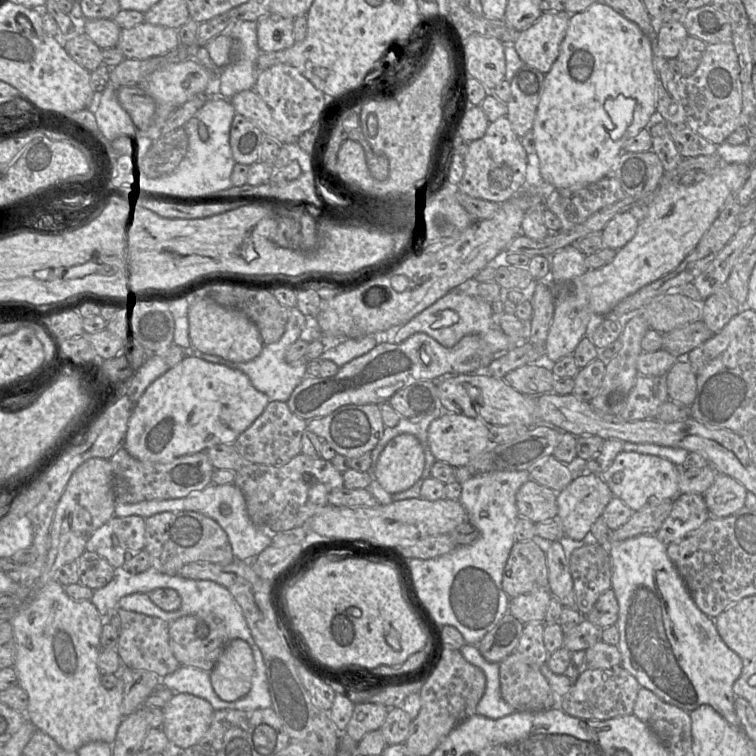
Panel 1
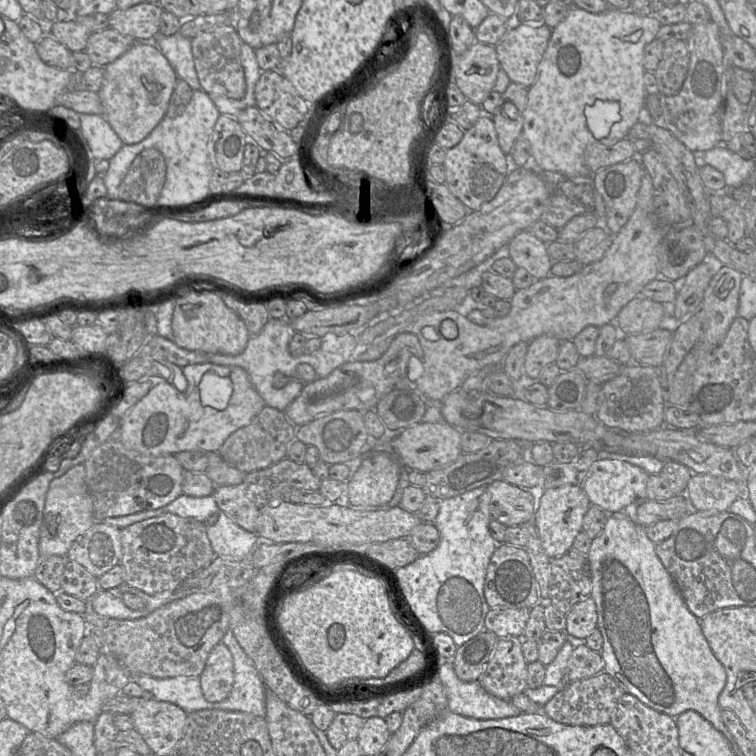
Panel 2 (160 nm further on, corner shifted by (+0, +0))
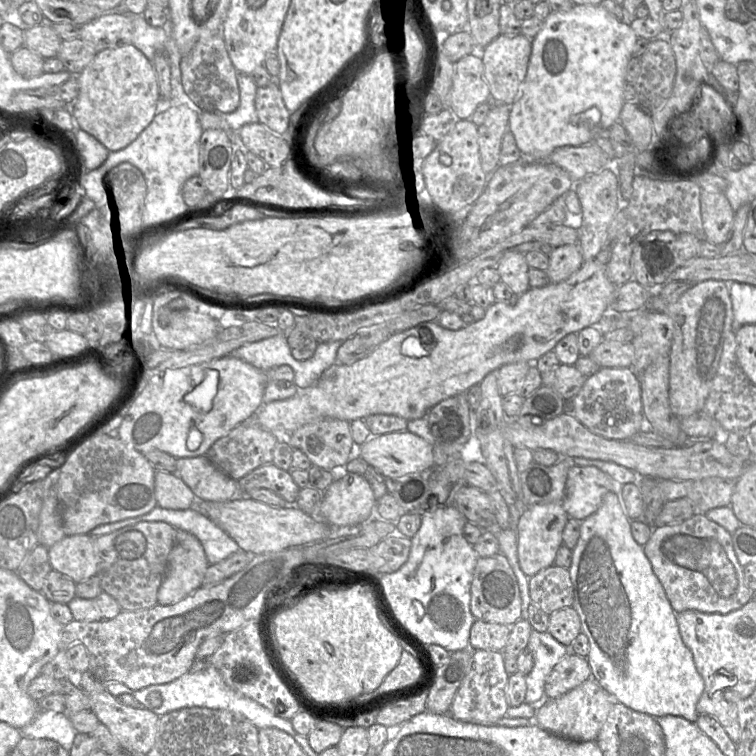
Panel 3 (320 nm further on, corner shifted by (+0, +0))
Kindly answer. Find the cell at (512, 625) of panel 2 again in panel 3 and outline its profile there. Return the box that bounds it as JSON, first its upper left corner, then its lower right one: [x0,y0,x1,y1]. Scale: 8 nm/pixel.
[469,620,511,651]

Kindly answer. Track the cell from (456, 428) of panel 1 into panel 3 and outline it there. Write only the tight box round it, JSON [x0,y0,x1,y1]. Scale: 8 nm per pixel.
[355,431,434,478]

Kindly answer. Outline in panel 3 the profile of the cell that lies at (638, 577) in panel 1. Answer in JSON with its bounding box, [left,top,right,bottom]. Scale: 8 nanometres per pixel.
[568,492,704,722]

